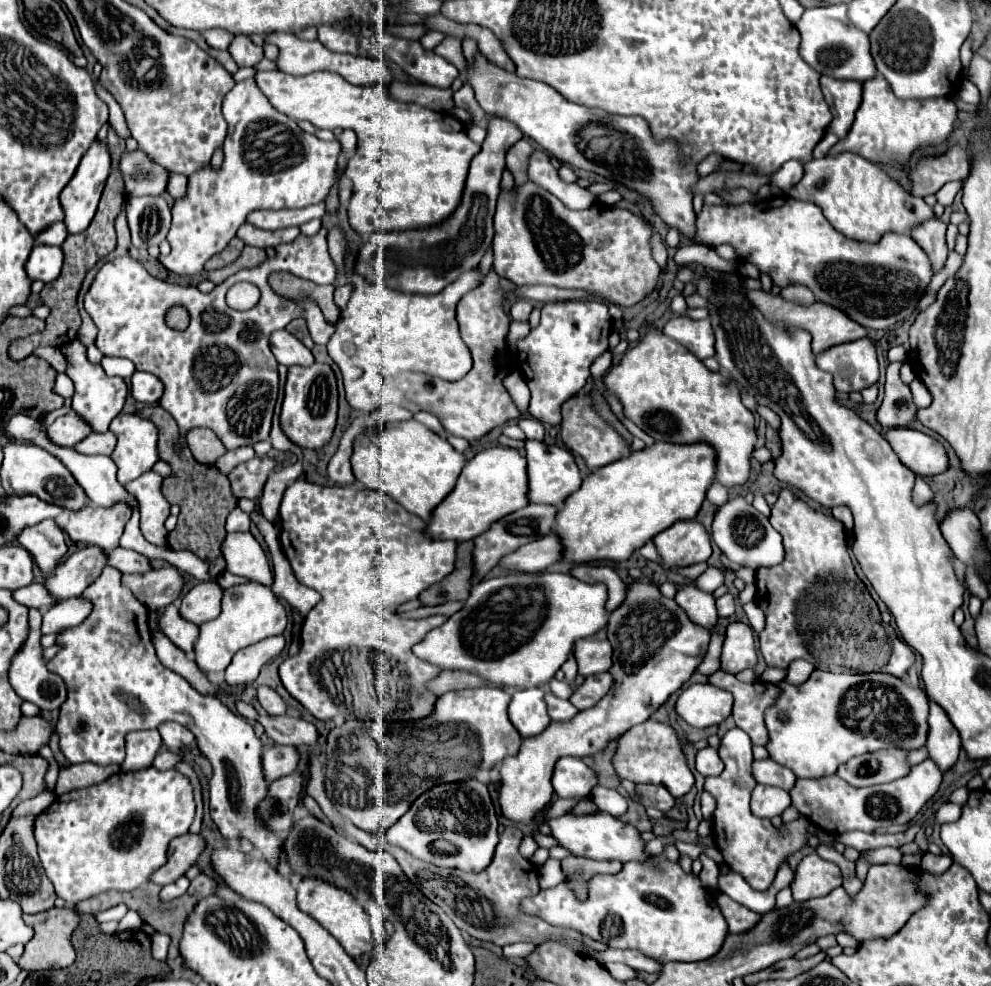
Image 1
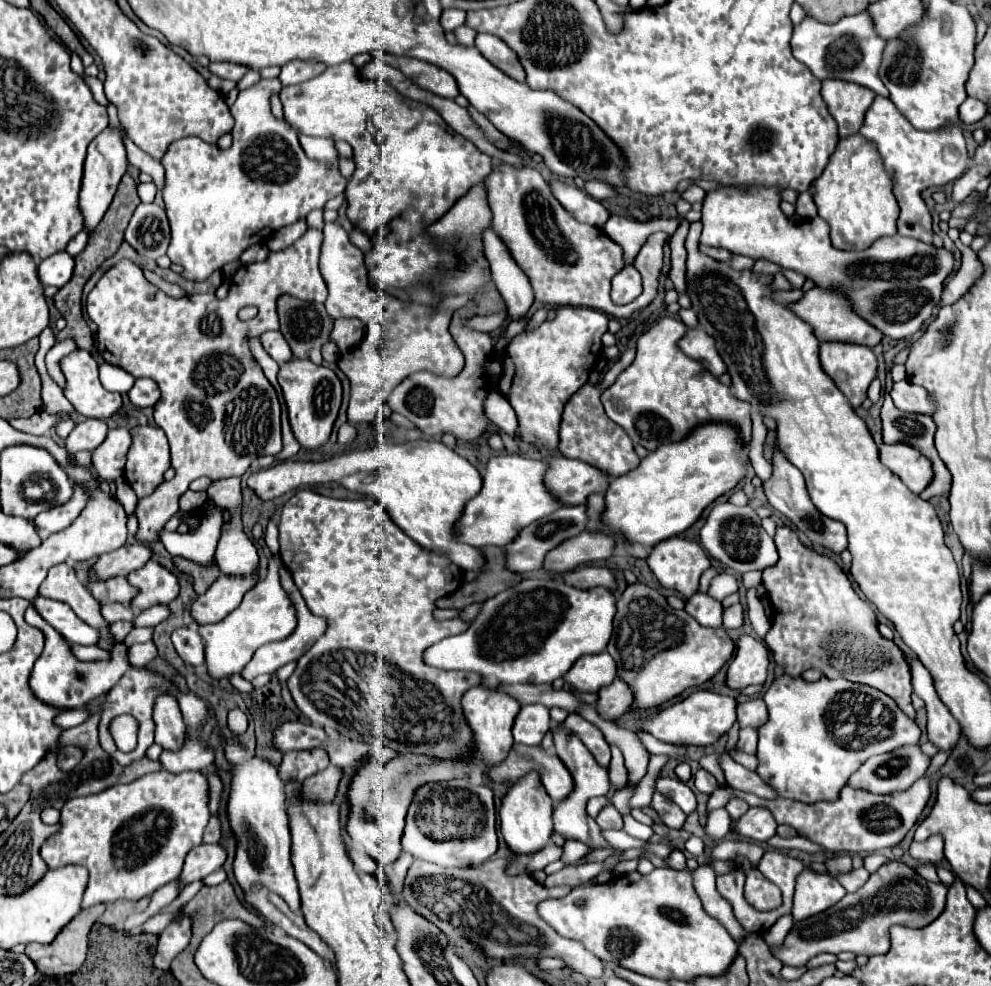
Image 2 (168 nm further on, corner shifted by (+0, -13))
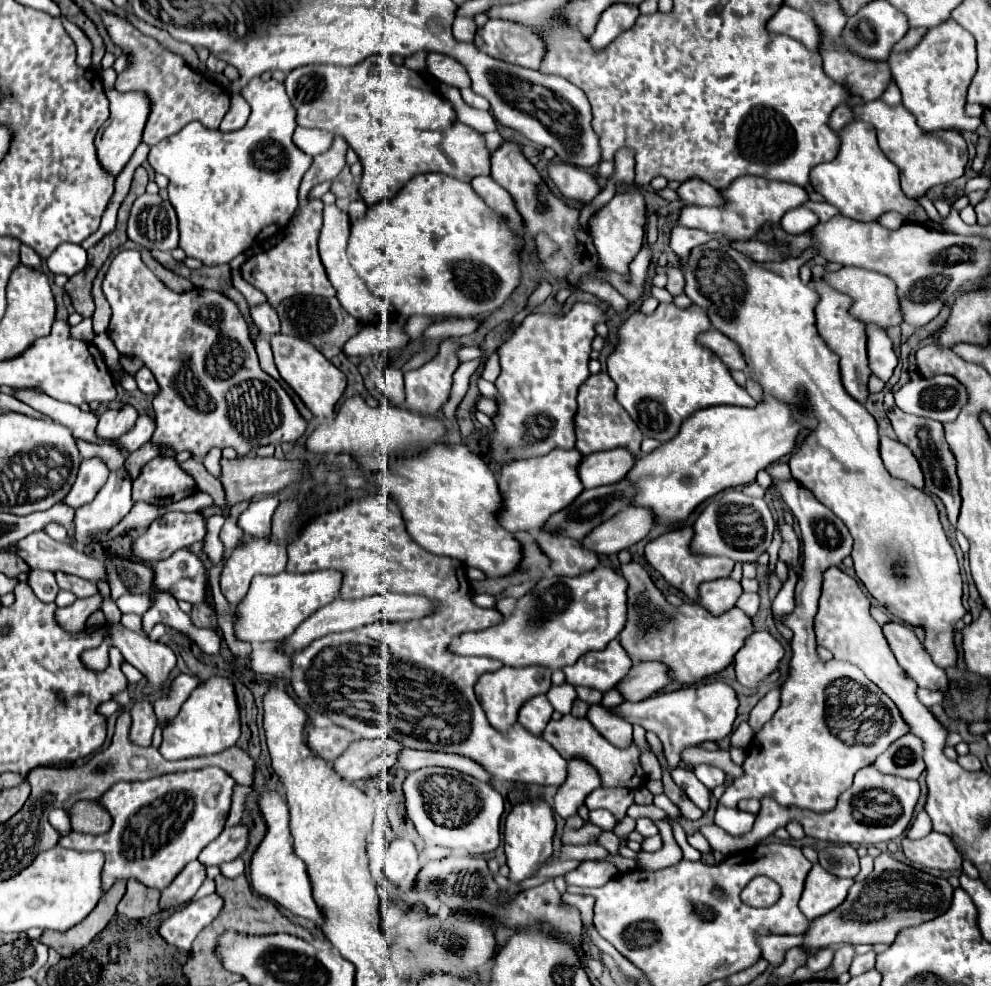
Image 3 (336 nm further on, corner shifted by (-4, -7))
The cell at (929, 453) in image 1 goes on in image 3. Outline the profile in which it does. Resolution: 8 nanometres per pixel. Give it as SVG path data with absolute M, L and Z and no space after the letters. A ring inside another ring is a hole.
M882 436L880 438L880 456L884 460L884 466L888 468L888 472L894 478L902 478L902 480L910 482L914 488L920 488L920 490L924 488L922 468L906 444L902 444L898 440L890 440L888 436Z

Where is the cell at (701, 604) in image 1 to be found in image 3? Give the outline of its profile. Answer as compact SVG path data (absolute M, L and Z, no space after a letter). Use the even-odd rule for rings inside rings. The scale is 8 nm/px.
M720 578L720 580L704 582L698 590L696 602L702 608L706 608L708 612L712 612L714 616L720 616L720 614L728 612L730 608L734 608L740 594L742 594L740 582L736 582L732 578Z

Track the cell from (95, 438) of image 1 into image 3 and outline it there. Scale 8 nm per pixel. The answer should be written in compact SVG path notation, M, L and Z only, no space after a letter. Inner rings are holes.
M138 416L136 424L118 438L118 444L126 454L132 454L144 442L148 442L152 438L152 434L154 434L154 420L148 416Z

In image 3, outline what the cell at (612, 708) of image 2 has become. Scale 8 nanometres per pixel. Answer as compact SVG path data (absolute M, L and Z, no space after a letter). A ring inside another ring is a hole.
M644 662L634 664L628 672L628 676L618 682L616 690L622 694L624 700L640 702L648 696L652 696L656 690L666 686L670 682L668 668L660 662Z

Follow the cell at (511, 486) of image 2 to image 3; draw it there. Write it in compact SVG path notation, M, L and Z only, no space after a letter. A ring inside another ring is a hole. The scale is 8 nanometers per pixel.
M552 450L546 456L532 456L524 460L512 460L502 464L498 476L498 488L506 508L500 512L500 524L508 532L536 532L550 514L566 508L578 492L584 490L578 478L578 464L582 456L574 450Z

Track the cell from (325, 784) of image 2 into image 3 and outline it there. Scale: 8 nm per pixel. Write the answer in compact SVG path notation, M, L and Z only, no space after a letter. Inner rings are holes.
M390 738L358 740L332 762L332 768L346 782L380 776L396 764L400 748L402 744Z

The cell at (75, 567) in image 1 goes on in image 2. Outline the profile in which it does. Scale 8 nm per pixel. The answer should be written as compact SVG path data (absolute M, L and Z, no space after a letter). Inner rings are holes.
M144 542L124 544L122 548L102 554L90 572L96 578L112 578L112 576L126 576L132 570L142 568L152 558L152 548Z

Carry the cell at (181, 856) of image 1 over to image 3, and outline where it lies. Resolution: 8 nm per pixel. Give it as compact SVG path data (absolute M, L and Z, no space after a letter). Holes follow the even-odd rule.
M232 826L224 828L224 832L212 840L198 856L198 860L206 866L220 866L222 862L230 862L238 858L244 848L248 846L248 828L246 826Z

